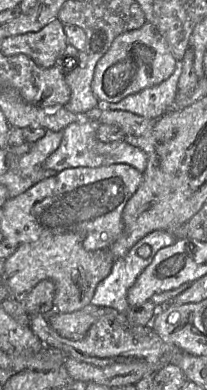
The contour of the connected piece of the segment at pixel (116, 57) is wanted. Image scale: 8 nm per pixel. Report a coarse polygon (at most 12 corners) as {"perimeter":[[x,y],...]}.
{"perimeter":[[155,25],[122,33],[91,89],[117,103],[166,80],[176,61]]}

